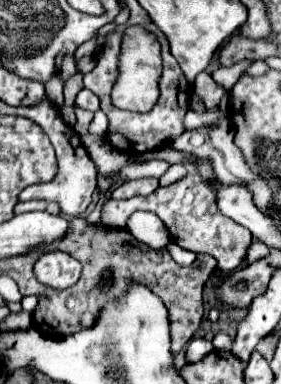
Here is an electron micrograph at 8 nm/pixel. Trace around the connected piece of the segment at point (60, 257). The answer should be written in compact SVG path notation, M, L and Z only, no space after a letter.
M52 250L42 254L34 264L34 276L38 282L50 288L70 288L78 282L82 264L78 264L70 254Z

